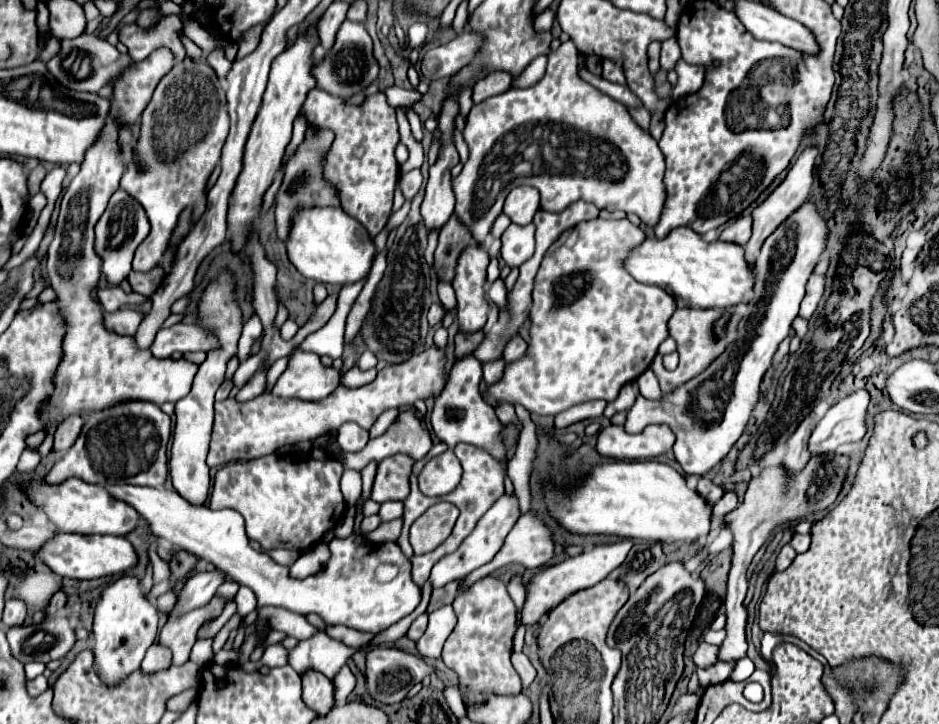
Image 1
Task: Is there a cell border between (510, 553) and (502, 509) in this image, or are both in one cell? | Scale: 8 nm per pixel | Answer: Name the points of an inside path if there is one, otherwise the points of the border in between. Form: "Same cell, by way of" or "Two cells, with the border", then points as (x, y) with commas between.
Two cells, with the border (462, 582), (471, 572), (493, 560), (497, 552), (503, 547), (509, 532), (513, 529), (522, 513)

